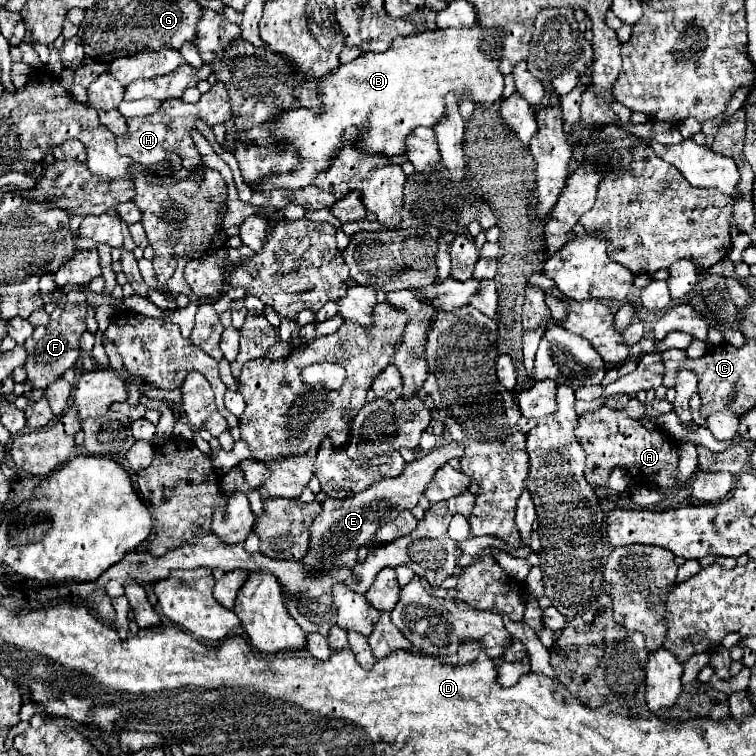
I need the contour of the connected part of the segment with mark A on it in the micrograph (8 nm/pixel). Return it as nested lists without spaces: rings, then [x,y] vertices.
[[[603,406],[597,412],[589,412],[579,418],[575,428],[575,438],[585,450],[585,478],[591,486],[605,486],[613,466],[623,466],[637,480],[643,478],[645,484],[659,488],[675,488],[677,480],[677,460],[679,444],[671,442],[663,430],[645,430],[645,426],[627,416],[625,410],[611,410]]]

